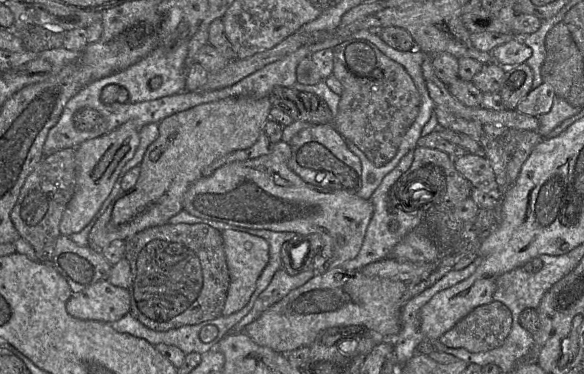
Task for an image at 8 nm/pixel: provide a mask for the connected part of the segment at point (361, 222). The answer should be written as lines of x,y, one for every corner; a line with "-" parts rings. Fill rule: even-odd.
281,140
264,156
224,165
212,175
202,176
189,187
184,195
183,208
202,219
249,229
294,232
298,235
318,234
323,240
323,249
314,258
312,269
318,273
326,272
358,255
374,213
374,206
370,200
365,200
357,194
348,194
341,190
322,188
305,182
290,169
291,155
290,145

